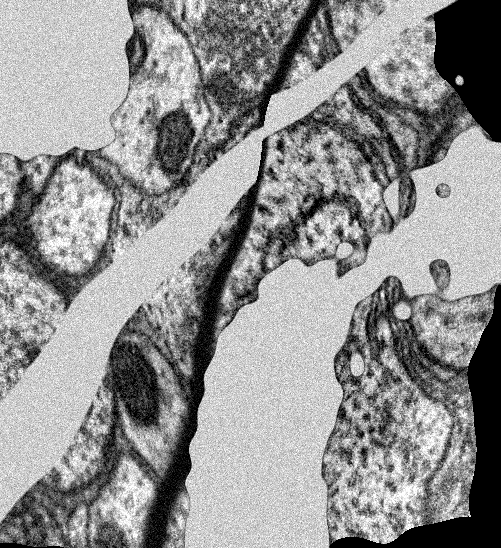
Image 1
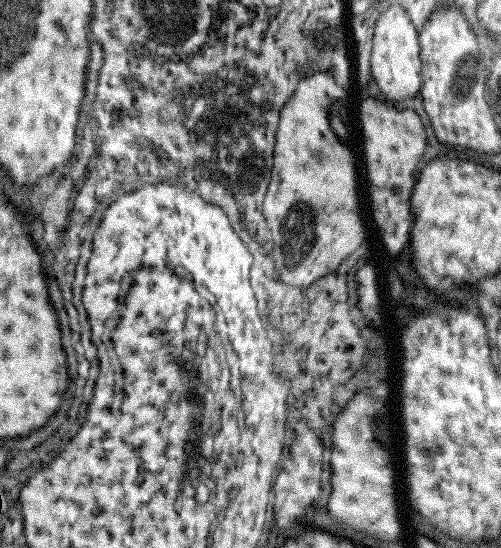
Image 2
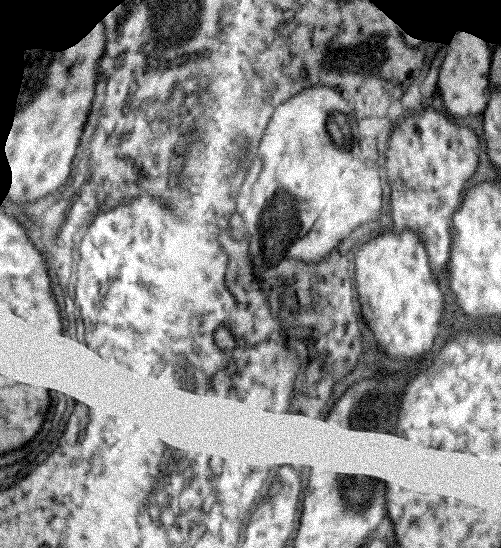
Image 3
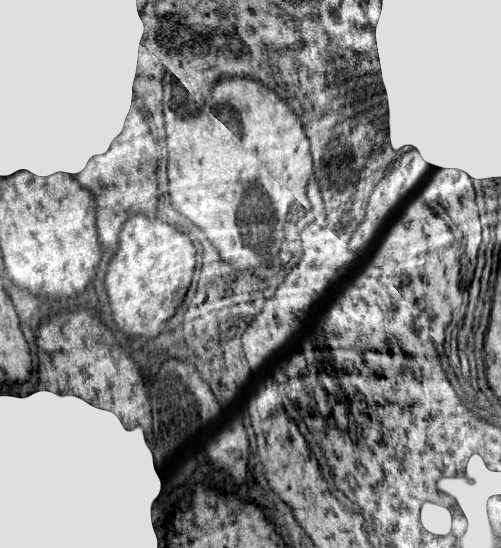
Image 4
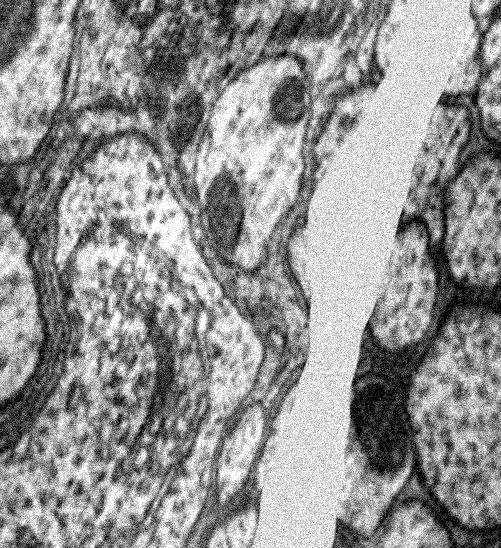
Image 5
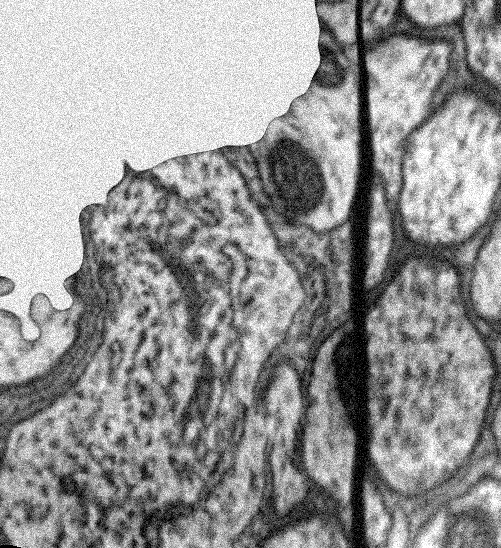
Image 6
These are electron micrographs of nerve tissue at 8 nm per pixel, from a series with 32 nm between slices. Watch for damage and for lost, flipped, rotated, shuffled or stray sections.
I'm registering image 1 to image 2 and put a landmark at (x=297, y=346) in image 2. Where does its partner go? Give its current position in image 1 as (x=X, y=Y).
(x=190, y=293)

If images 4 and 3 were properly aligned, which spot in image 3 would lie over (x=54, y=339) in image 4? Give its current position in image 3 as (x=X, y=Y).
(x=495, y=356)

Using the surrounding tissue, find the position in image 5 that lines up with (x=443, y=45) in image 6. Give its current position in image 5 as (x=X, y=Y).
(x=461, y=115)

